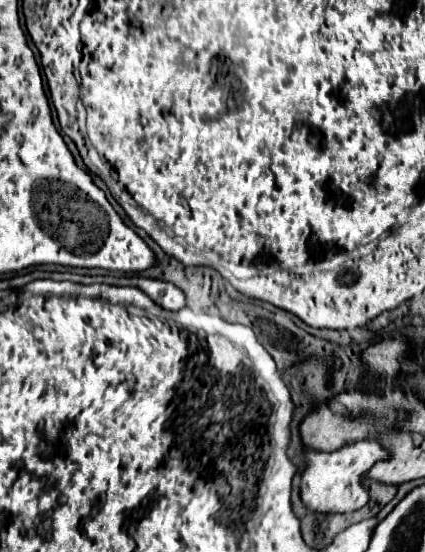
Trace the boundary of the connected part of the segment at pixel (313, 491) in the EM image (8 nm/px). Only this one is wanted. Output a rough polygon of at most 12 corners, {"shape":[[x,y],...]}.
{"shape":[[377,438],[303,450],[301,500],[315,514],[363,508],[363,476],[391,452]]}

